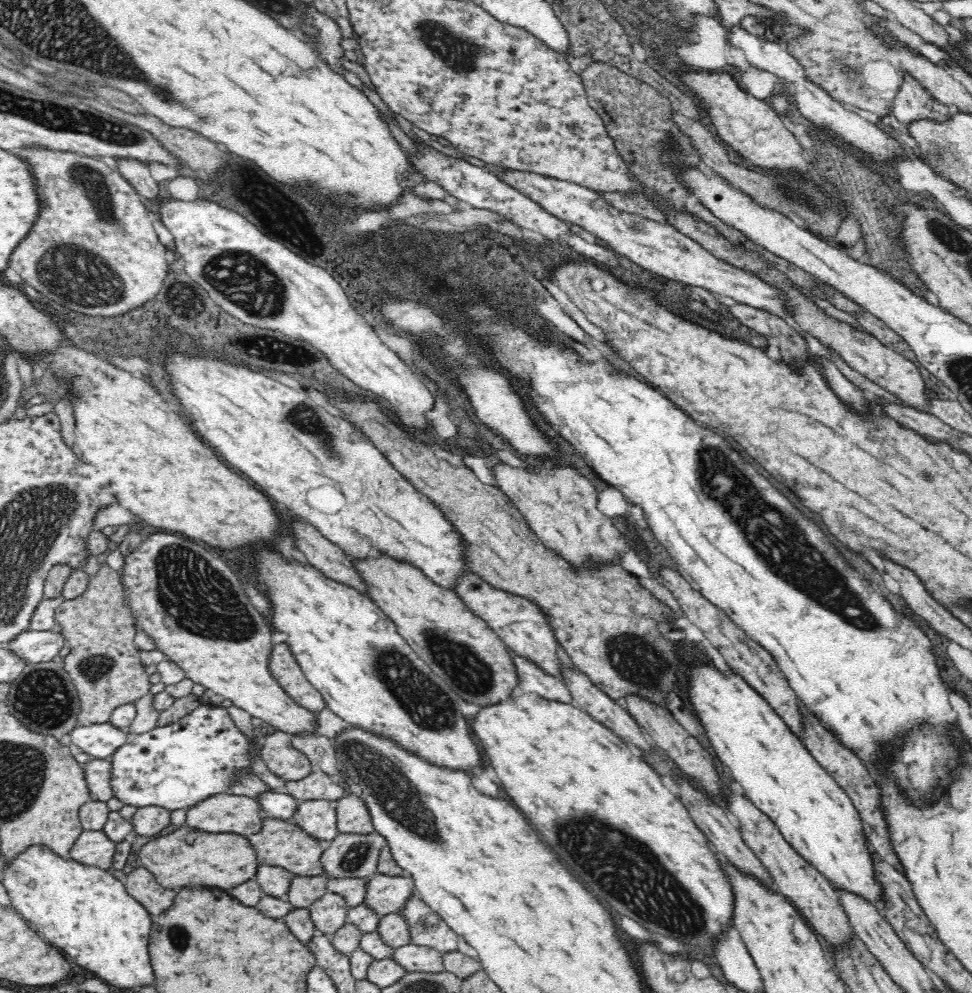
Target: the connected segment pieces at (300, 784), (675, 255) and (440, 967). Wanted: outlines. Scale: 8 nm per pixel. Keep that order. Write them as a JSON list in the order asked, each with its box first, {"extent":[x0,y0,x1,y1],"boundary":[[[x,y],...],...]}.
[{"extent":[283,769,344,801],"boundary":[[[315,769],[302,780],[286,781],[283,790],[299,801],[337,801],[344,797],[344,790],[330,779],[330,775]]]},{"extent":[498,168,787,318],"boundary":[[[507,168],[506,172],[498,178],[538,203],[557,219],[582,226],[598,240],[609,244],[615,252],[627,256],[646,271],[651,270],[657,275],[683,284],[702,286],[709,291],[728,296],[742,306],[747,304],[760,310],[767,310],[780,318],[787,318],[784,307],[780,304],[780,294],[777,294],[780,290],[766,285],[764,281],[760,281],[746,271],[718,260],[700,244],[680,234],[680,231],[668,223],[664,224],[634,212],[628,212],[626,209],[616,208],[610,200],[606,200],[605,196],[595,189],[580,186],[572,181],[560,180],[554,176],[542,176],[535,172]]]},{"extent":[391,943,445,973],"boundary":[[[410,943],[394,949],[391,958],[409,972],[440,973],[445,971],[442,953],[430,947]]]}]

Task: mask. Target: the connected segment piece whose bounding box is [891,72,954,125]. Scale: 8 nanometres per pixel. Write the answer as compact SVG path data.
M907 72L902 73L902 86L891 102L893 115L904 125L918 118L931 118L942 122L954 110L953 106L938 102L917 78Z

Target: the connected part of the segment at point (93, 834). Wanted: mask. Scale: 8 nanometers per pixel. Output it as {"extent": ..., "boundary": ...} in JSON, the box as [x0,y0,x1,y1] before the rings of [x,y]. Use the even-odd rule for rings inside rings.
{"extent":[68,829,115,870],"boundary":[[[83,829],[69,850],[68,858],[88,866],[109,870],[115,855],[115,842],[103,830]]]}

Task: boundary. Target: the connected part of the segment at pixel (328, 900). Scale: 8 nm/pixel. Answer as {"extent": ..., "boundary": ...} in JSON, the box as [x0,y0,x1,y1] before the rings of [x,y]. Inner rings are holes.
{"extent":[308,892,347,936],"boundary":[[[327,892],[308,909],[316,930],[322,935],[331,936],[347,923],[346,901],[338,894]]]}

